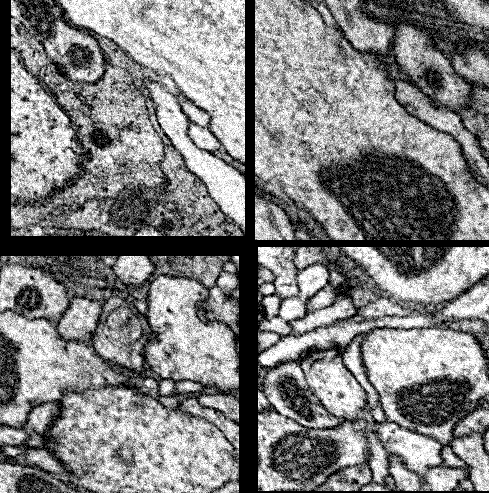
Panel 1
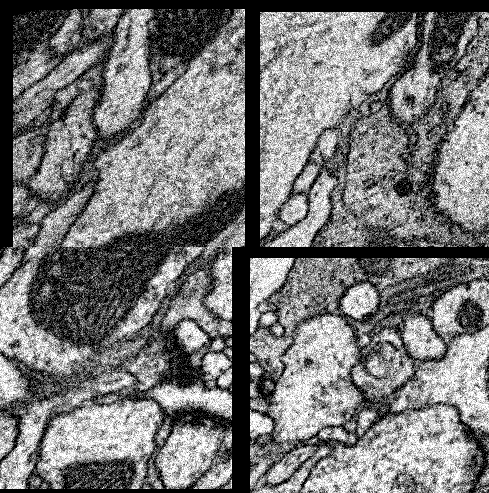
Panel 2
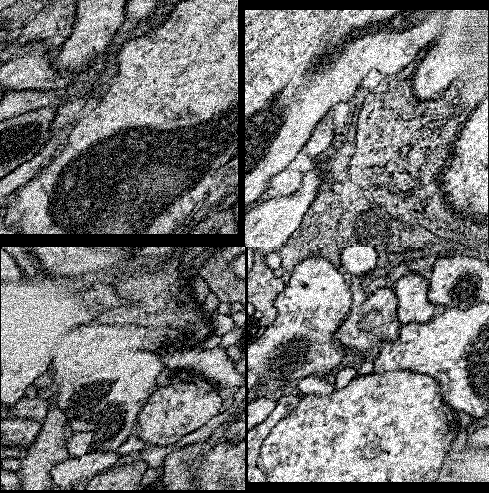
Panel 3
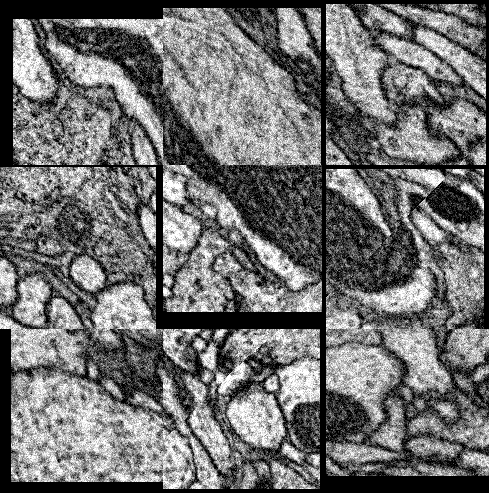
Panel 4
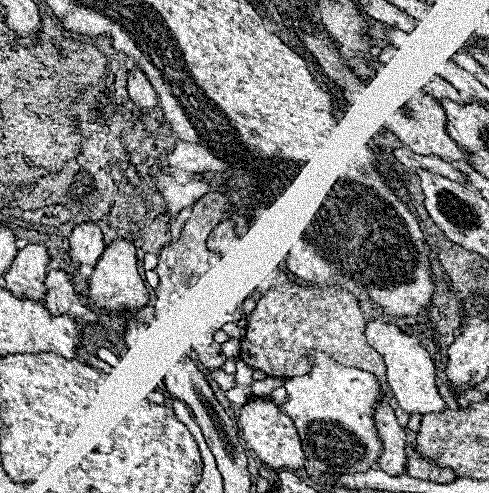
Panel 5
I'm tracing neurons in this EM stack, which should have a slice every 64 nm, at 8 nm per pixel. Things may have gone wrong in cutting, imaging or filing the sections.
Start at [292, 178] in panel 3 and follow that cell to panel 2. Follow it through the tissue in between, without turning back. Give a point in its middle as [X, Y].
[296, 209]

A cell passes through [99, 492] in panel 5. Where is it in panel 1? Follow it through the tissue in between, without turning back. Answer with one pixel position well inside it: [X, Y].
[120, 444]

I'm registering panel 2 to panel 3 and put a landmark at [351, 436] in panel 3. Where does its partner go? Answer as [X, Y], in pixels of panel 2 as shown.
[382, 476]

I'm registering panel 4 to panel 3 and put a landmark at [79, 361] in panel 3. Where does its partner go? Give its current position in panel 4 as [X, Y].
[378, 381]

